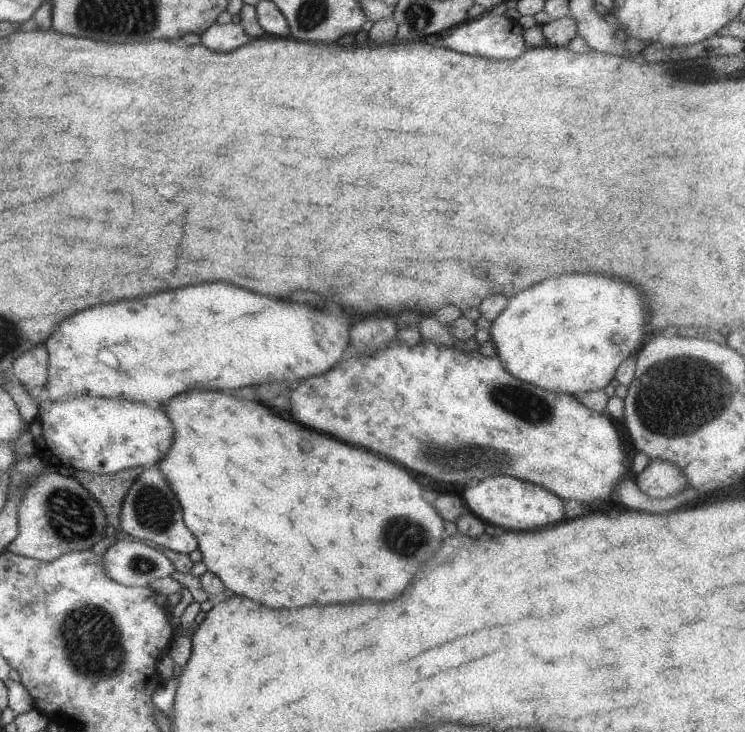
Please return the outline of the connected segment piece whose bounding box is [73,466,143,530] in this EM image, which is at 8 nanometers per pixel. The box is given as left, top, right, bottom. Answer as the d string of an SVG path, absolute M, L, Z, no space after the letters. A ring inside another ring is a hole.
M134 467L121 470L117 473L94 474L82 470L74 471L73 477L80 482L82 486L104 508L106 522L113 526L115 530L120 530L120 510L124 497L128 494L130 487L139 474L142 474L143 468Z

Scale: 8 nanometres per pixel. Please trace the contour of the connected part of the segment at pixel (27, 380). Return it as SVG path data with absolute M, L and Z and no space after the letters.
M40 344L16 357L9 372L20 380L31 398L37 399L46 392L48 363L49 356L45 344Z

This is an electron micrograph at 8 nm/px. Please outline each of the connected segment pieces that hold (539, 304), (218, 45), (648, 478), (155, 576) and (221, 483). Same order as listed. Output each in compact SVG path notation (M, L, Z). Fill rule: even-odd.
M568 272L552 276L512 296L508 300L508 308L492 321L489 331L504 370L508 370L514 378L548 392L566 393L576 397L588 391L604 389L612 382L620 363L628 356L636 354L642 346L644 336L651 332L650 326L646 324L646 316L646 296L638 286L604 274L580 274L578 296L578 274Z
M232 21L227 24L214 23L200 36L204 46L208 46L212 50L218 50L218 52L234 50L234 48L250 42L251 38L240 23Z
M651 460L640 474L633 477L640 492L650 498L678 496L689 487L686 474L668 460Z
M120 540L110 545L104 555L104 574L122 586L144 587L175 571L172 561L160 550L152 548L141 540Z
M190 390L174 396L166 404L166 414L172 418L174 434L172 446L168 454L156 465L164 478L168 480L170 488L183 508L183 521L198 541L198 548L202 554L203 563L207 570L213 572L224 582L228 590L234 594L246 596L254 602L260 602L268 608L302 608L302 606L328 606L328 604L348 604L358 600L374 600L374 602L388 602L404 592L404 586L412 580L420 564L428 562L432 554L440 548L444 535L445 520L440 513L422 497L422 486L398 464L378 458L366 450L336 442L316 430L308 430L294 420L278 418L266 414L266 406L258 402L238 400L224 392L202 392Z

